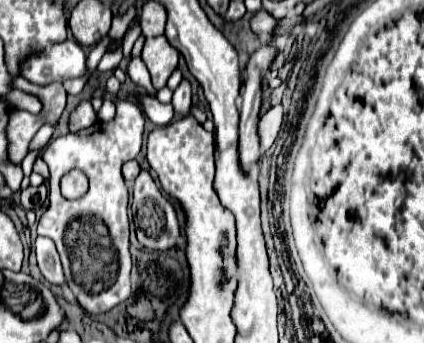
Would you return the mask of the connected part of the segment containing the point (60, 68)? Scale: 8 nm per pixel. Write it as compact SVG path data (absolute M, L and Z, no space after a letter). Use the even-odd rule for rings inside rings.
M66 39L50 47L46 55L30 57L22 65L22 77L36 85L50 85L50 81L66 77L84 77L86 73L86 53L74 39Z

